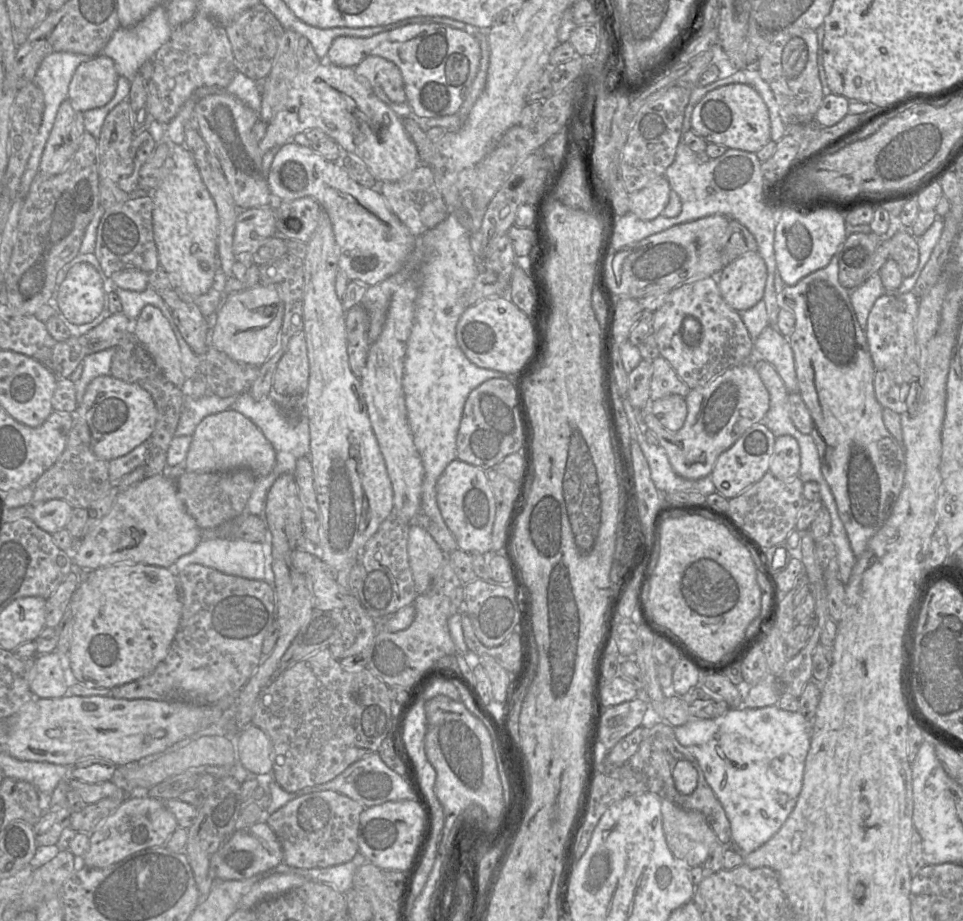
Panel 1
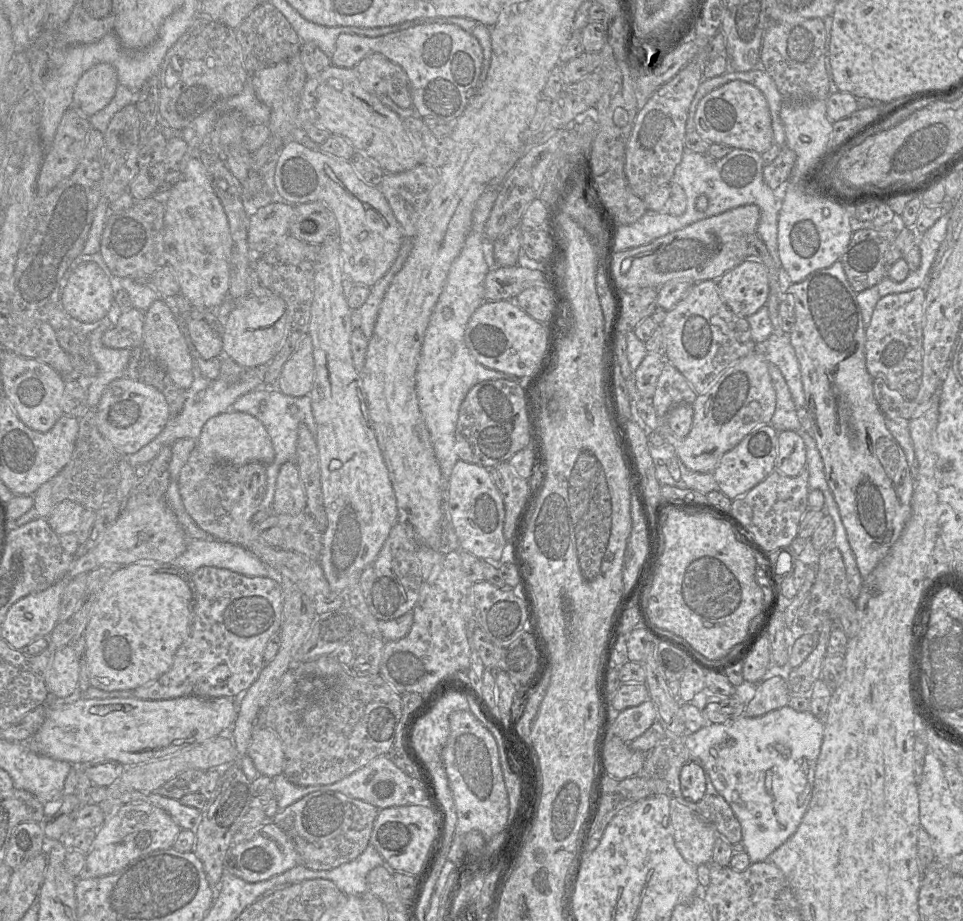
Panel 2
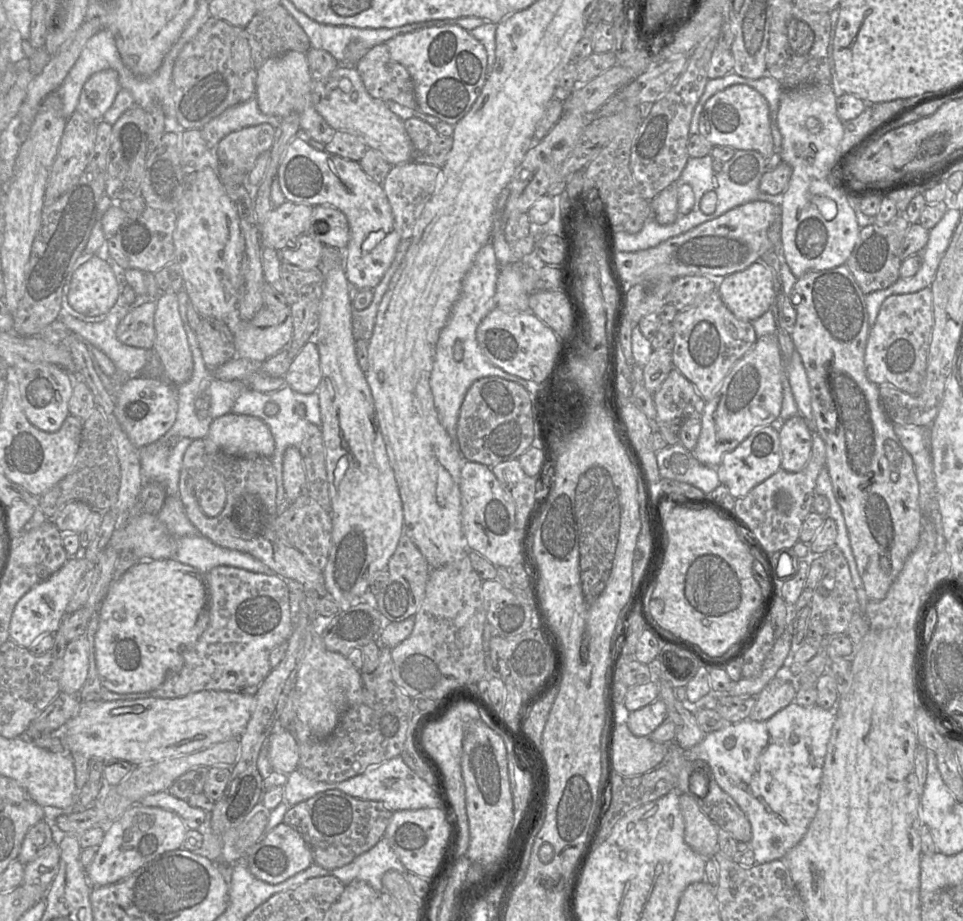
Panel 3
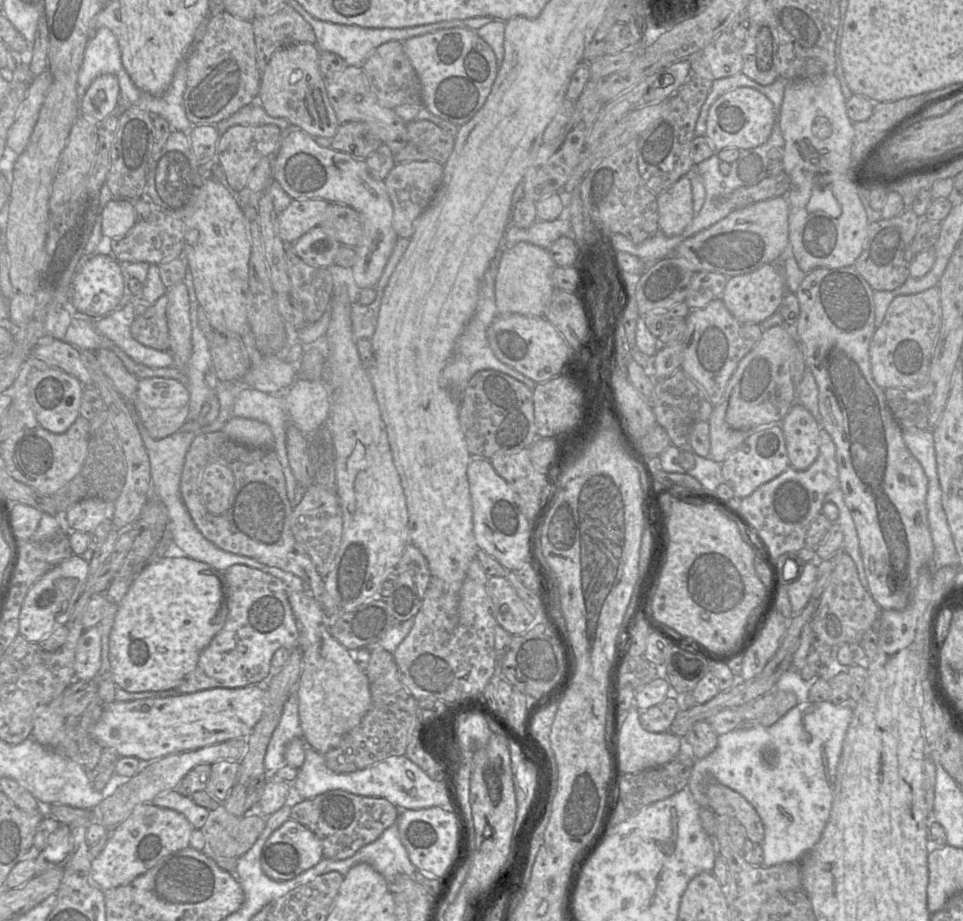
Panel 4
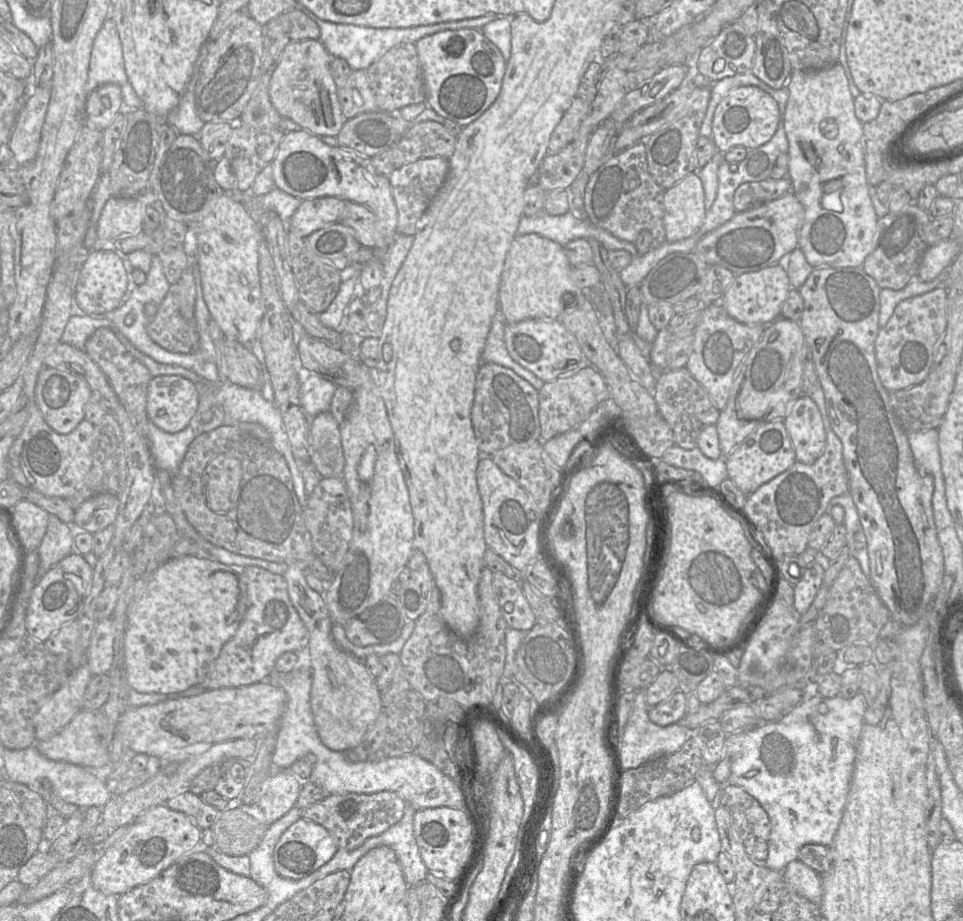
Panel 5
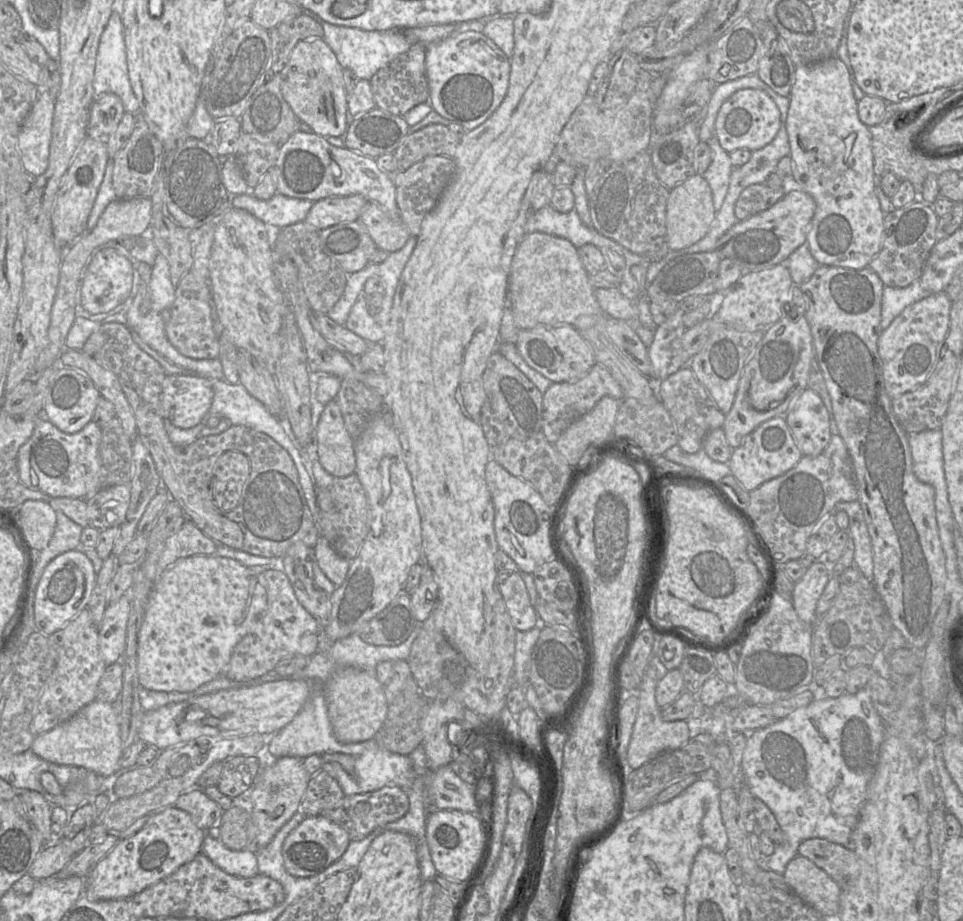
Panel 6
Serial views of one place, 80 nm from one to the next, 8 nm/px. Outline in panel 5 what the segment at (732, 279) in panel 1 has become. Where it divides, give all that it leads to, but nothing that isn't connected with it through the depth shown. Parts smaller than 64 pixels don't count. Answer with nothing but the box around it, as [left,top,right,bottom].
[721,264,791,325]

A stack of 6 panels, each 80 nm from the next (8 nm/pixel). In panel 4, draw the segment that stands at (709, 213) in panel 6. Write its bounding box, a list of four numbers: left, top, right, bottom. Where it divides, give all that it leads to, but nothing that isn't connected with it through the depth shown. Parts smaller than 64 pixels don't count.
[657,176,694,237]

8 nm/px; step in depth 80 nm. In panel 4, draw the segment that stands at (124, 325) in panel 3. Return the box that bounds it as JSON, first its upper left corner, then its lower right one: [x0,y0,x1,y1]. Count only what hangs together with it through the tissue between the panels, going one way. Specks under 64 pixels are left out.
[130,295,170,351]

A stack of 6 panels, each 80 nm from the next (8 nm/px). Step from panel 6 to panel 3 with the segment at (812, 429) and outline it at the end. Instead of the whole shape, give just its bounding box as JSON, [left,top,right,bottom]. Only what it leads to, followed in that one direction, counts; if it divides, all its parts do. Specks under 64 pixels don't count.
[779,415,812,472]

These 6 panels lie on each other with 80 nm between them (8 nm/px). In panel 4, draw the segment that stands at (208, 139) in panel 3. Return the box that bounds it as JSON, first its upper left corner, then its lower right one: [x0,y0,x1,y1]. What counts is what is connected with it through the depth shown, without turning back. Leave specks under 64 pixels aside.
[215,98,292,134]

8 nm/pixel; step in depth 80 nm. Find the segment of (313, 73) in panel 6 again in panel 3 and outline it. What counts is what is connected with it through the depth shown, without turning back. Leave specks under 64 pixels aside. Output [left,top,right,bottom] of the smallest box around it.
[255,51,336,144]

